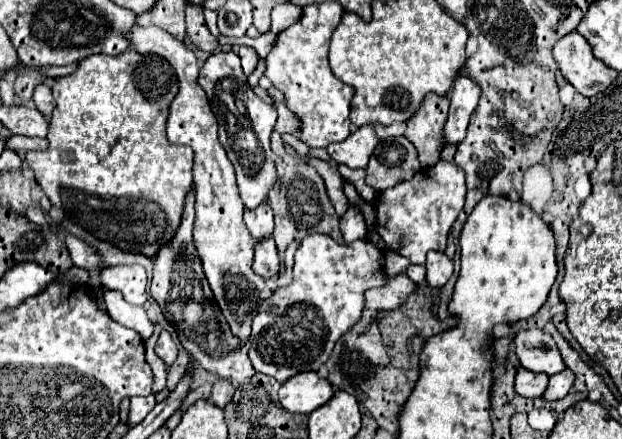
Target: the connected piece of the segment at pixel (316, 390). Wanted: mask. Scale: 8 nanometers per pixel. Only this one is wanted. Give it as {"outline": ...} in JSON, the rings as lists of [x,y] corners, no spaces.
{"outline":[[[299,372],[291,376],[279,388],[279,402],[289,412],[309,414],[317,410],[323,402],[333,396],[333,386],[329,380],[321,378],[317,372]]]}

